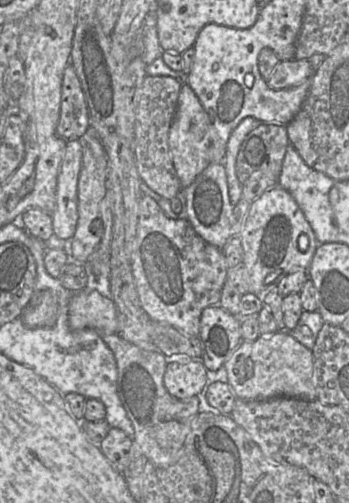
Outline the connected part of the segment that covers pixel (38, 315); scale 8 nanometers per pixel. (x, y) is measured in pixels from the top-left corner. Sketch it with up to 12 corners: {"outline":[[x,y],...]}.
{"outline":[[34,291],[21,313],[28,328],[52,327],[57,296]]}

